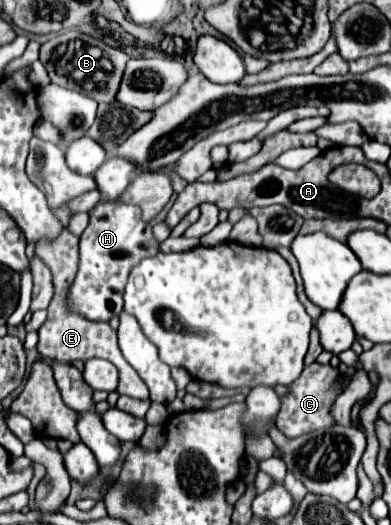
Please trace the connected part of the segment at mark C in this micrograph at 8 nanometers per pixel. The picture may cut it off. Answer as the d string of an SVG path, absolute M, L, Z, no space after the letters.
M313 329L311 331L311 345L309 345L309 351L307 351L304 358L304 364L307 367L303 369L303 373L299 375L299 379L291 385L291 393L283 397L283 405L281 405L281 411L279 411L277 421L275 421L277 429L283 435L297 437L297 435L303 435L303 433L309 433L309 431L331 427L335 423L335 419L331 415L331 405L337 399L337 395L343 393L337 387L337 379L341 379L343 373L339 369L331 367L331 365L319 365L319 363L315 363L317 355L321 355L321 353L323 353L323 347L319 343L319 335Z

